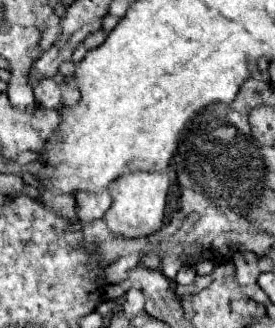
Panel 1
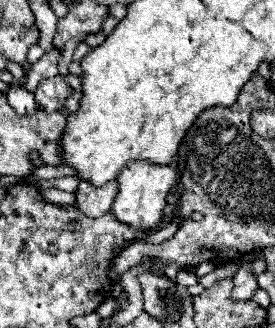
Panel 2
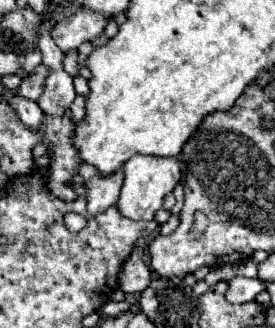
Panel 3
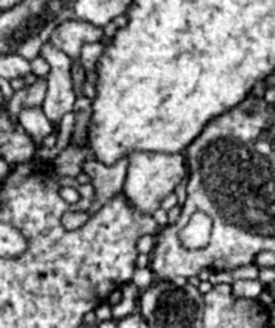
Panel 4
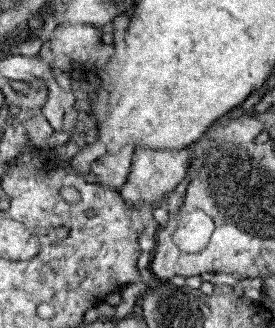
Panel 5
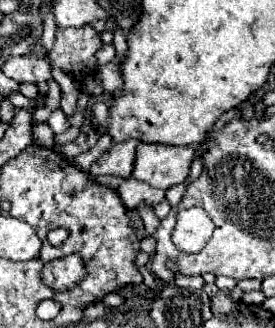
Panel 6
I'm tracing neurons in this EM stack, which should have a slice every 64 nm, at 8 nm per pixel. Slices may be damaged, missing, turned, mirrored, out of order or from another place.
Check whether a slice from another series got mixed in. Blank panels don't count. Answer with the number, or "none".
none

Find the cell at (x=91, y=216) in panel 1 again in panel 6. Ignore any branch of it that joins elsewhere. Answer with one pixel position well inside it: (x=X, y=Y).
(x=120, y=161)

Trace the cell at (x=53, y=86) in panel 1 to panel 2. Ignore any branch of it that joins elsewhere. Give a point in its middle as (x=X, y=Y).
(x=51, y=96)

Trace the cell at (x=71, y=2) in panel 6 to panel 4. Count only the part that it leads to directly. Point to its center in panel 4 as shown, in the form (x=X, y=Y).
(x=99, y=6)

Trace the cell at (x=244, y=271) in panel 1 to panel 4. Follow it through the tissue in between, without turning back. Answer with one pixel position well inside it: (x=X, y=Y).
(x=242, y=289)

